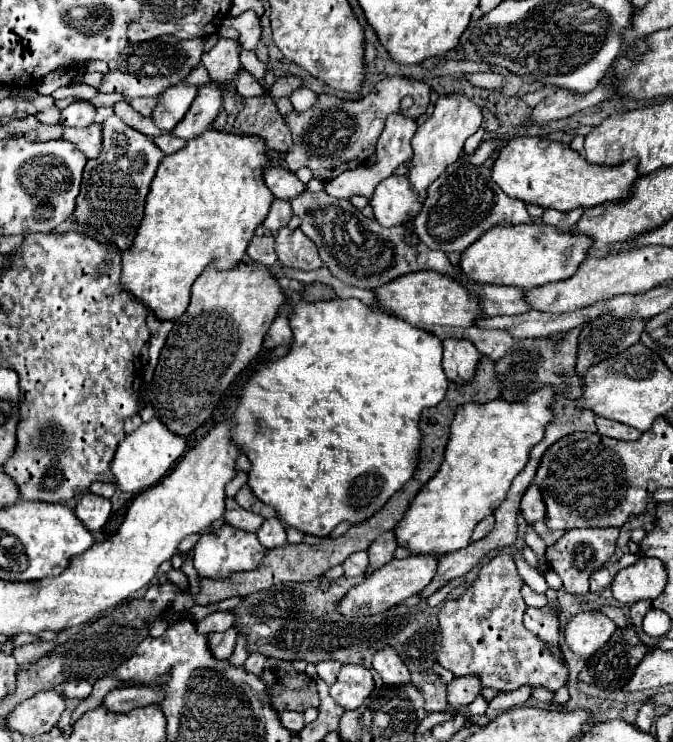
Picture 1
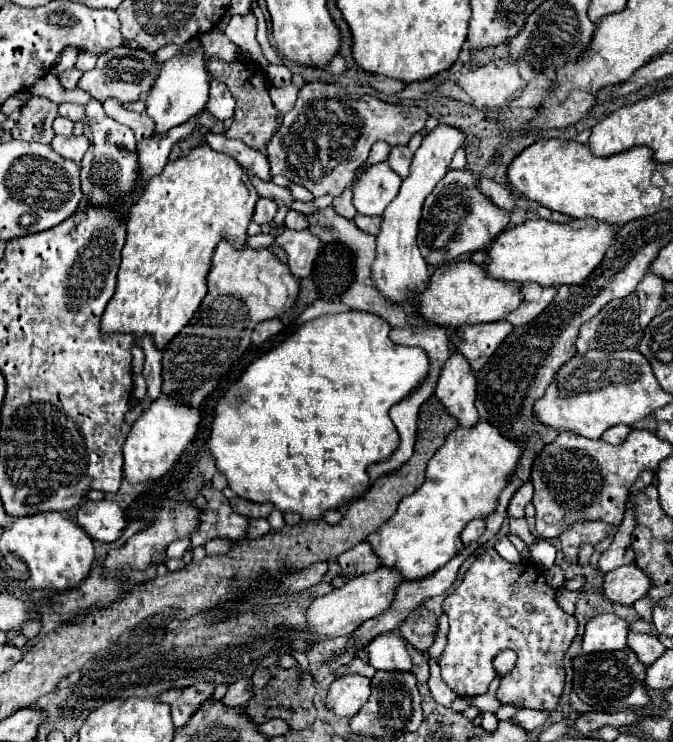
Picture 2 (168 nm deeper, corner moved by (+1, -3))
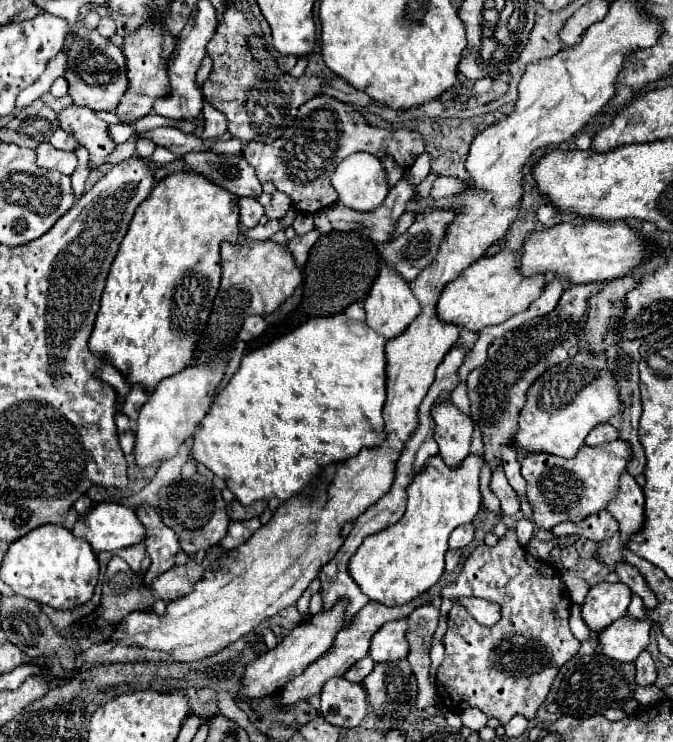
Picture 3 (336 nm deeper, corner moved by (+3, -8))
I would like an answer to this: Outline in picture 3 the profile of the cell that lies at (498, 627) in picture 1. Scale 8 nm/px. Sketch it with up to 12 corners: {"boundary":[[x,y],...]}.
{"boundary":[[515,530],[477,546],[443,598],[453,604],[443,706],[533,720],[581,646],[573,602]]}

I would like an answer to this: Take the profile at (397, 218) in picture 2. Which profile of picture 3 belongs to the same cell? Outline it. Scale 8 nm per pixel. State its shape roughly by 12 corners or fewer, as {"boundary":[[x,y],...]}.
{"boundary":[[383,266],[365,298],[365,324],[391,340],[417,316],[419,302]]}

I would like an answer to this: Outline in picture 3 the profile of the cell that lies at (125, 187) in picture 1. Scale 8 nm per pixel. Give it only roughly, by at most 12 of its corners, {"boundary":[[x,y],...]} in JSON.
{"boundary":[[71,104],[59,126],[83,142],[89,160],[101,162],[115,150],[107,124],[85,106]]}

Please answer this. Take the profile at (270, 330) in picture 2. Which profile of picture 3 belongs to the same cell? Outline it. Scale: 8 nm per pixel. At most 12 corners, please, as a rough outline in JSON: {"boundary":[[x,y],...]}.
{"boundary":[[247,316],[239,340],[259,338],[265,332],[263,316]]}

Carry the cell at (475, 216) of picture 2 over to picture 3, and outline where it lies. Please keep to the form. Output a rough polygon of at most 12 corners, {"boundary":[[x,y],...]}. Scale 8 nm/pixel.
{"boundary":[[431,208],[383,248],[411,282],[435,258],[455,214]]}

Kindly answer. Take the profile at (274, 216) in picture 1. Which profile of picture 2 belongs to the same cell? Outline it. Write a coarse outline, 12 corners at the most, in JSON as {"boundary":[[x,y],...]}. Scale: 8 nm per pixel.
{"boundary":[[259,199],[253,221],[267,227],[277,215],[277,203]]}

